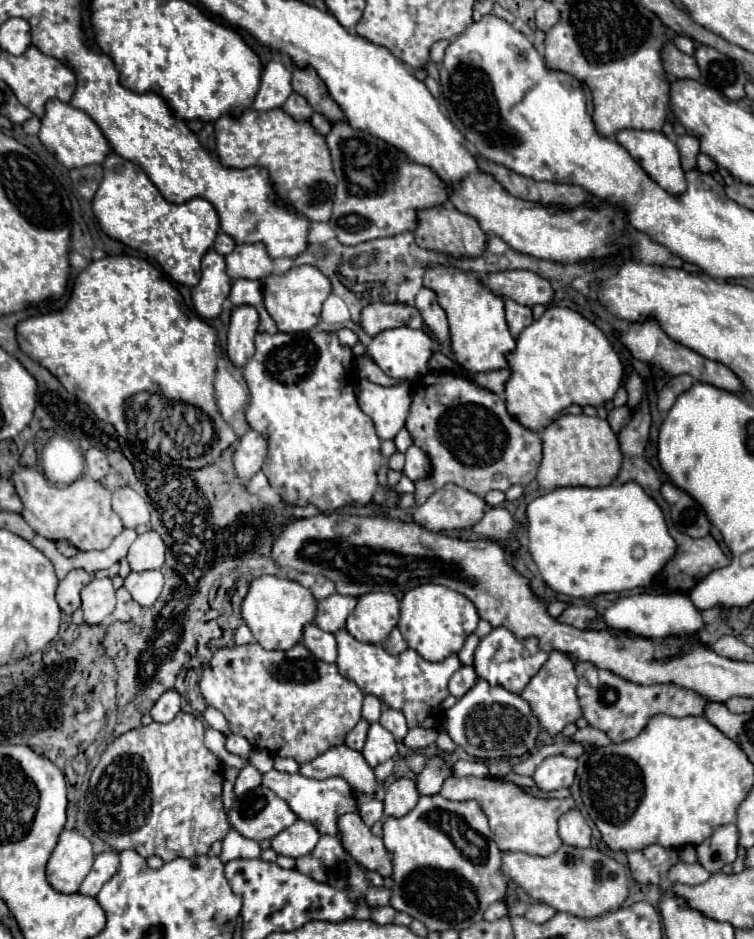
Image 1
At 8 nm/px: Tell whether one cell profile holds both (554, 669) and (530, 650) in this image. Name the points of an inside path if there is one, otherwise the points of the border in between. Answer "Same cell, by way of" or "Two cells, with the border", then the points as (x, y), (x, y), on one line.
Two cells, with the border (520, 694), (524, 687), (528, 685), (530, 679), (540, 671), (542, 665), (545, 665), (549, 654)

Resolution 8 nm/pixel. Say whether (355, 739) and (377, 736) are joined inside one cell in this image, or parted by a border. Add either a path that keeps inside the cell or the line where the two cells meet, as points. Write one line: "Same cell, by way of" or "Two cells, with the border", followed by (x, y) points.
Two cells, with the border (361, 752), (361, 750), (364, 748), (367, 739), (367, 732), (369, 731), (370, 724)

